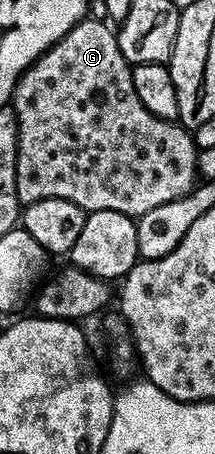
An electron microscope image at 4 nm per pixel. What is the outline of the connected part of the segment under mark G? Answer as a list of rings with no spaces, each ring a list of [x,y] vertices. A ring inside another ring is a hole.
[[[103,19],[80,20],[57,44],[47,48],[16,83],[16,196],[21,205],[58,198],[74,202],[85,213],[114,210],[138,218],[146,210],[154,210],[154,206],[182,198],[197,183],[198,149],[193,133],[179,123],[150,114],[142,106],[138,90],[134,90],[132,68],[122,58],[122,50],[118,50],[115,31],[107,26]]]

